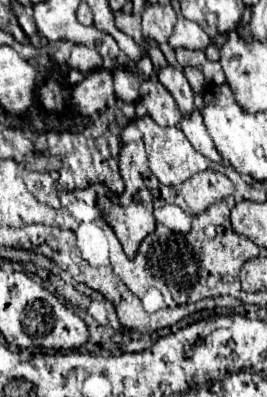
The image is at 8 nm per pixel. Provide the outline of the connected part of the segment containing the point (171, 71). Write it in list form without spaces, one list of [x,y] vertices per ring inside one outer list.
[[[166,64],[164,68],[158,70],[158,80],[166,86],[166,90],[174,96],[178,108],[182,114],[190,114],[196,106],[194,106],[194,92],[184,76],[182,70],[176,70],[174,66]]]

